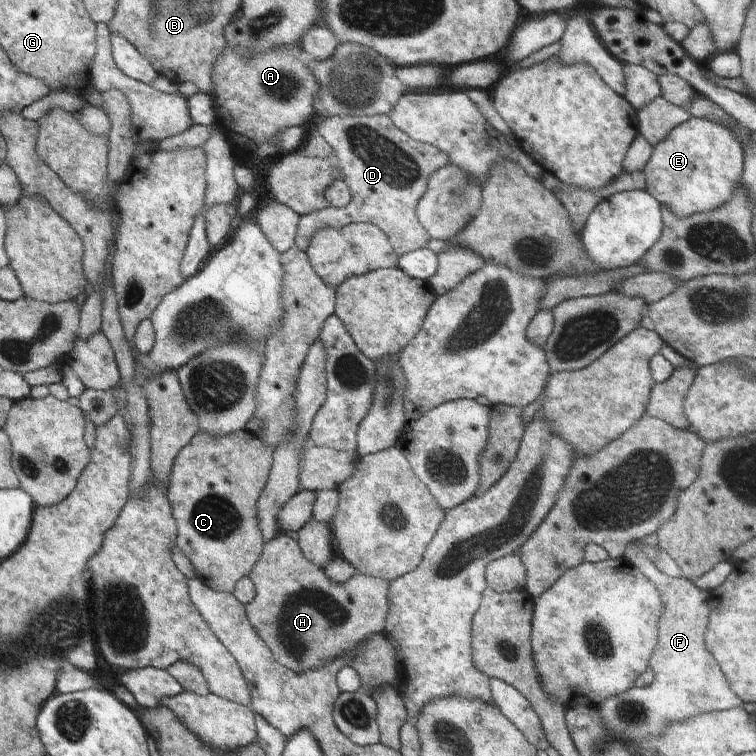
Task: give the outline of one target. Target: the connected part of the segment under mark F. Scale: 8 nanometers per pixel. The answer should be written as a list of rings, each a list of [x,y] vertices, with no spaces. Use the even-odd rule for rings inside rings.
[[[637,542],[628,543],[623,556],[657,586],[663,611],[658,623],[656,648],[649,660],[654,682],[647,687],[634,686],[600,704],[596,710],[607,729],[615,737],[635,745],[640,739],[660,736],[671,722],[684,722],[692,715],[740,707],[743,701],[728,684],[705,641],[713,609],[708,600],[711,594],[694,586],[684,576],[673,578],[659,571]]]

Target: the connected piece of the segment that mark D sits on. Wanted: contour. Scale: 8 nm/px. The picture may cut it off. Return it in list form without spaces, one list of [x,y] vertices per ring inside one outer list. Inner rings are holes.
[[[386,115],[320,118],[314,124],[312,134],[320,135],[333,148],[334,155],[339,162],[339,170],[342,172],[342,180],[346,182],[352,192],[352,202],[345,207],[328,206],[325,209],[302,215],[299,218],[295,245],[301,251],[306,252],[317,230],[327,227],[339,229],[354,222],[372,223],[383,230],[400,257],[416,249],[426,249],[431,236],[420,224],[416,216],[416,207],[426,190],[429,176],[441,166],[446,166],[449,163],[449,154],[430,143],[410,138]]]

